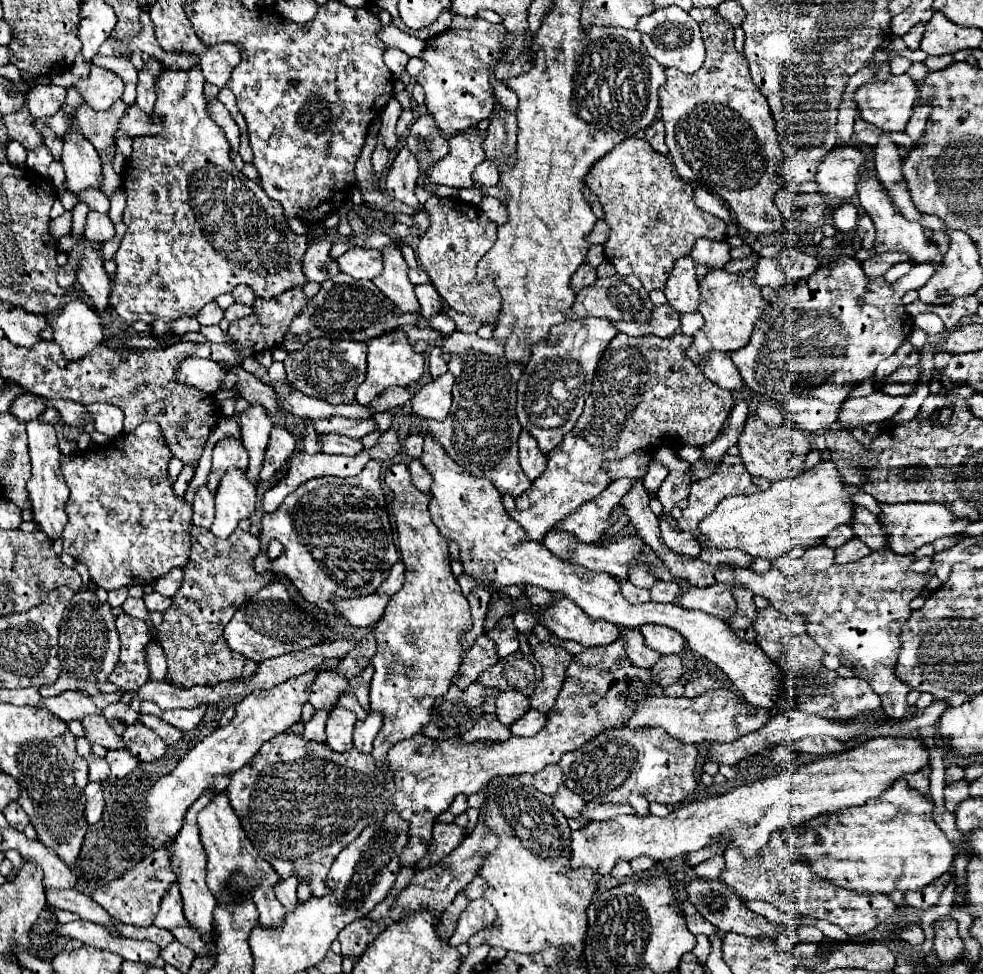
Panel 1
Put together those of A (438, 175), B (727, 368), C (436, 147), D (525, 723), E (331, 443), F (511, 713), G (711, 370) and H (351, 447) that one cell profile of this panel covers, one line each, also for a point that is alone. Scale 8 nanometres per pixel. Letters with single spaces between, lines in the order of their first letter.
A
B G
C
D
E H
F

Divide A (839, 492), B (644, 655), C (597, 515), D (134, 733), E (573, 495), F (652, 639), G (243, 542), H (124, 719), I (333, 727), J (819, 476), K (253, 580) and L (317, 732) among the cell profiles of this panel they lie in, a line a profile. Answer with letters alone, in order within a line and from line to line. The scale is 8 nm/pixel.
A J
B
C
D
E
F
G K
H
I
L

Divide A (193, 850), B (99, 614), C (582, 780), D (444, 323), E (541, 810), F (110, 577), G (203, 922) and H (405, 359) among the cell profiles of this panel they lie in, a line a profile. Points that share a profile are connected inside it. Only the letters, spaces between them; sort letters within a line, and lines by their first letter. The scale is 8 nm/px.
A G
B
C
D
E
F
H

